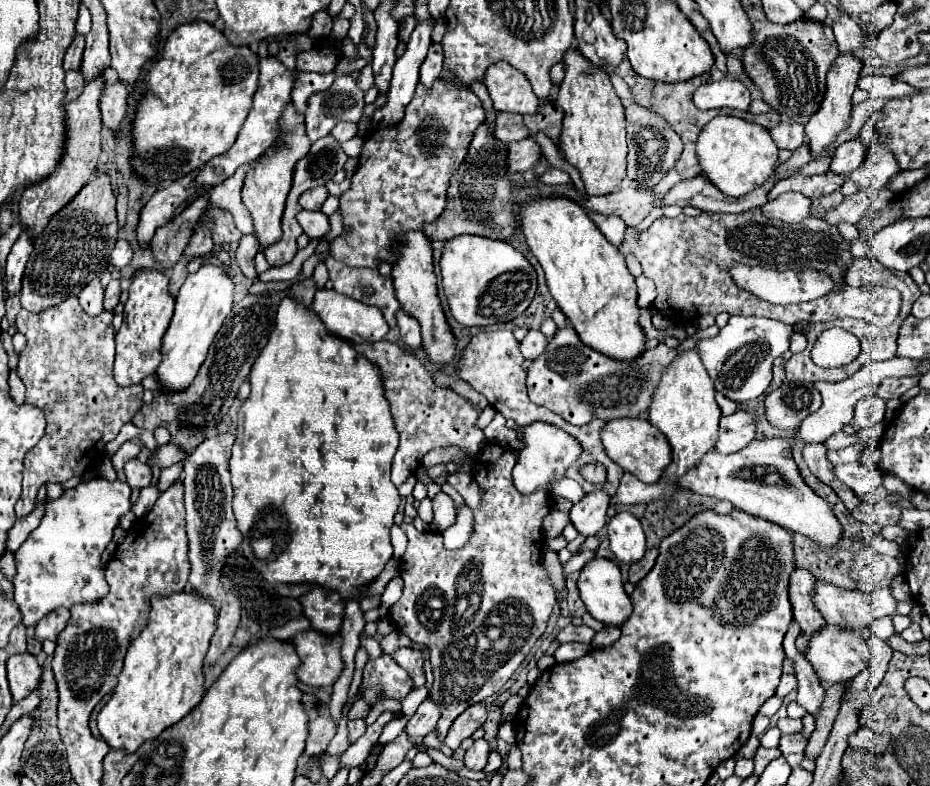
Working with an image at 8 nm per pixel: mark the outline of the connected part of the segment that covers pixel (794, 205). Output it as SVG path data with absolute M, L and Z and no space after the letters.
M782 193L774 201L762 205L762 213L780 219L784 223L800 223L802 219L810 217L812 201L802 193Z

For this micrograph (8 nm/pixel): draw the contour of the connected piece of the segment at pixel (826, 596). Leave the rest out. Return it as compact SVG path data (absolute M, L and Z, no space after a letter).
M816 579L814 591L812 591L812 601L814 601L816 609L820 609L820 613L824 615L824 619L828 623L840 625L844 629L856 629L856 631L872 625L874 619L892 615L896 611L896 599L892 597L892 591L888 587L878 587L878 589L874 589L874 593L864 593L860 589L856 589L856 591L840 589L824 579Z

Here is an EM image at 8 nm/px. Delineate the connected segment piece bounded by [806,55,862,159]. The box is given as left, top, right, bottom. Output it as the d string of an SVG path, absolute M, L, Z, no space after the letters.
M838 55L838 59L832 63L832 67L828 71L828 89L826 89L824 101L822 101L820 109L806 123L808 147L810 147L814 159L824 157L828 147L836 141L836 137L850 125L850 119L852 119L850 117L850 113L852 113L852 93L858 87L860 69L862 69L862 63L852 55Z

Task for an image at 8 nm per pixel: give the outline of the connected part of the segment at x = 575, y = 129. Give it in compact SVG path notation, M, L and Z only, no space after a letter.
M578 47L564 55L566 75L560 83L556 105L564 109L564 129L560 151L568 163L580 169L588 195L612 193L626 175L626 115L622 99L616 95L604 65L588 61Z

